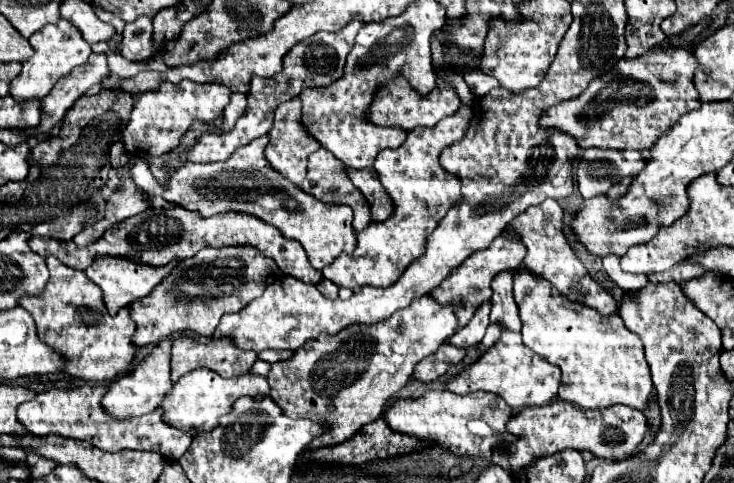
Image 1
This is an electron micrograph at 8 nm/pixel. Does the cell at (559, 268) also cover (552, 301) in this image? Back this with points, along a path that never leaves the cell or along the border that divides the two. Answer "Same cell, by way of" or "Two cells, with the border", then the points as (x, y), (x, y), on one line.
Two cells, with the border (523, 265), (527, 266), (538, 276), (543, 276), (547, 281), (550, 281), (551, 285), (569, 301), (576, 301), (581, 305), (592, 307), (605, 316)

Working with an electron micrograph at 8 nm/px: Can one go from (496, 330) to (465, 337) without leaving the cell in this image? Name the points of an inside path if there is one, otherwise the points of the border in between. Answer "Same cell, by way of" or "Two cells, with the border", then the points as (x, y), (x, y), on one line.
Two cells, with the border (477, 346), (483, 340), (487, 327), (490, 325), (490, 322)

